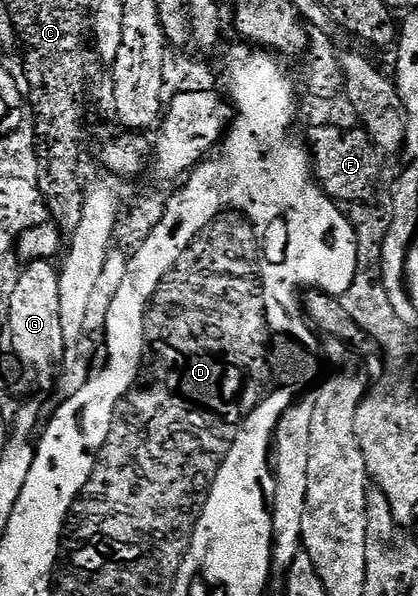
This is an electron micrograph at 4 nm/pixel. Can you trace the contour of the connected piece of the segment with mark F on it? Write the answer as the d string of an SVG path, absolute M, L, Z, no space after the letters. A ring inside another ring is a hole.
M318 123L309 141L309 151L318 185L330 198L339 203L354 203L358 197L370 193L374 180L380 175L378 169L379 150L362 127L338 130Z

